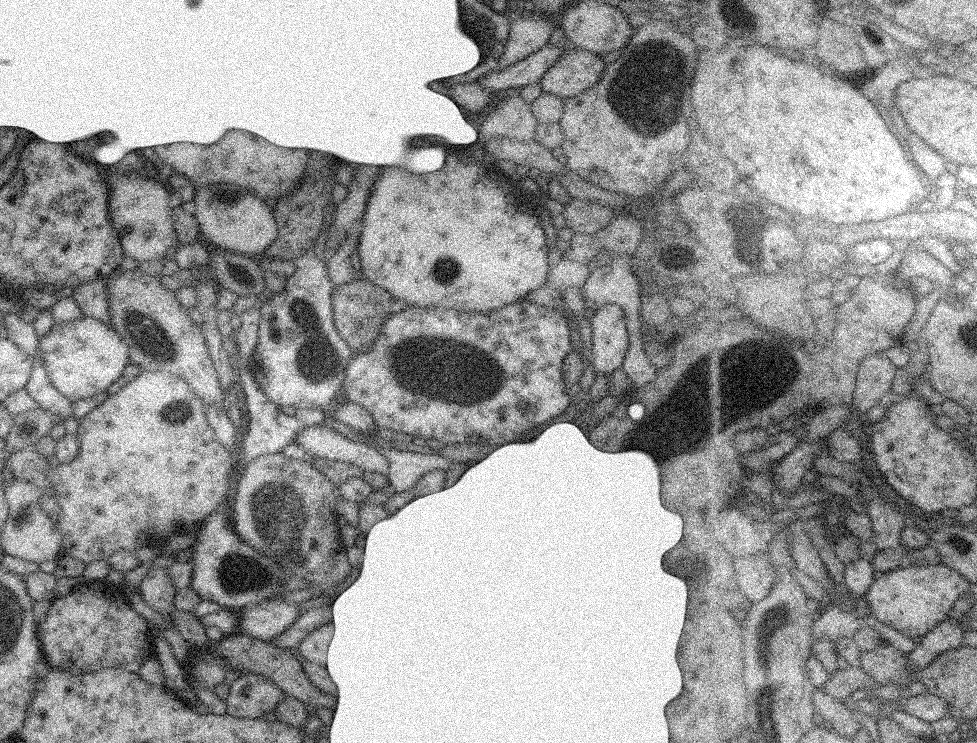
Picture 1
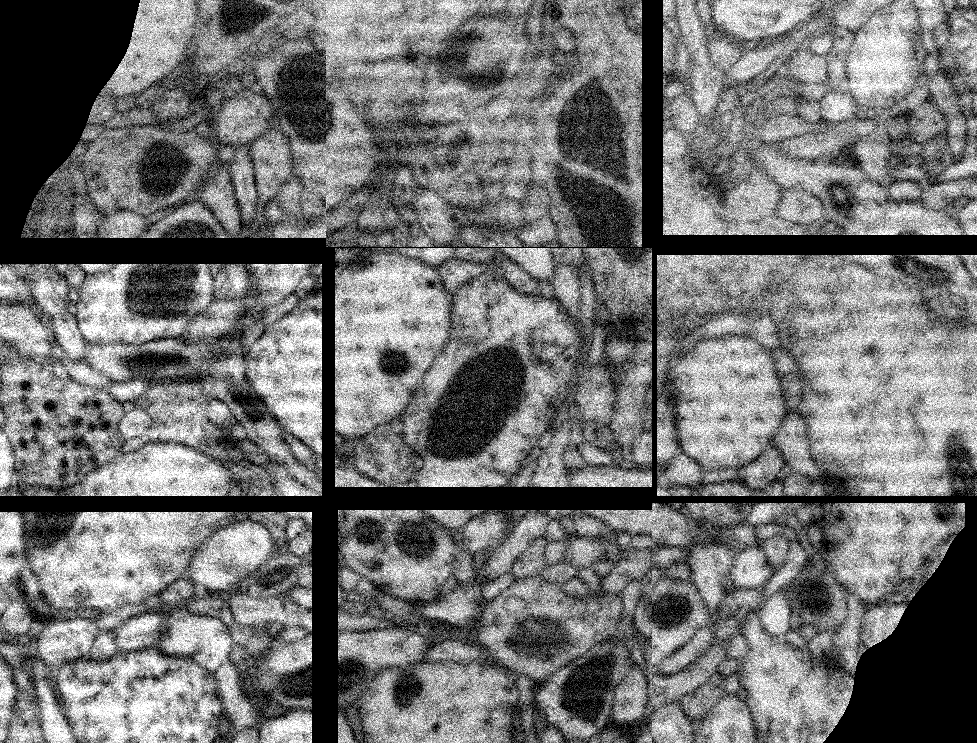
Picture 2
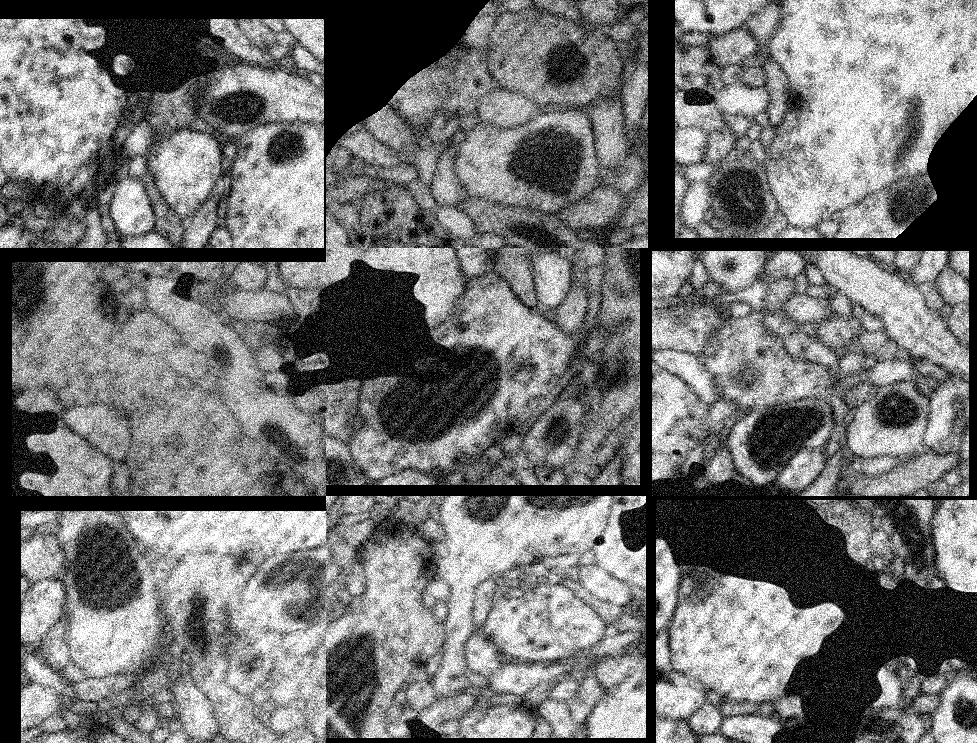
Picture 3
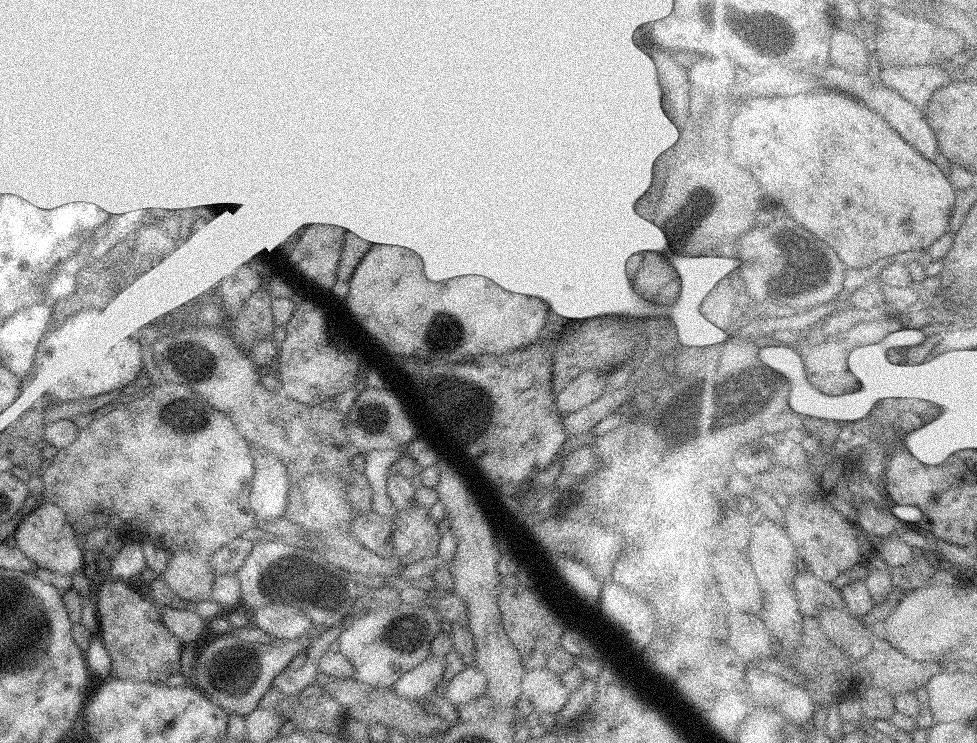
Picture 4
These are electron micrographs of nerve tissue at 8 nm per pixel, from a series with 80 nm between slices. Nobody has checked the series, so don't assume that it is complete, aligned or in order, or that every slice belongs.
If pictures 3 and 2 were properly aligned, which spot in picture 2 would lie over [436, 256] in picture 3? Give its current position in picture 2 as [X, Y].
[420, 280]

